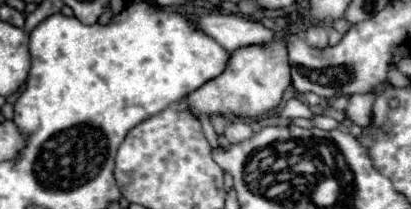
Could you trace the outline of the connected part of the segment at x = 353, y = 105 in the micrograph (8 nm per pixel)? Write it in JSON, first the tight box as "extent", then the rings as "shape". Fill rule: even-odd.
{"extent":[345,93,373,127],"shape":[[[373,93],[351,95],[349,105],[345,109],[347,119],[351,119],[359,127],[365,127],[369,123],[369,117],[371,117],[371,105],[373,105]]]}

